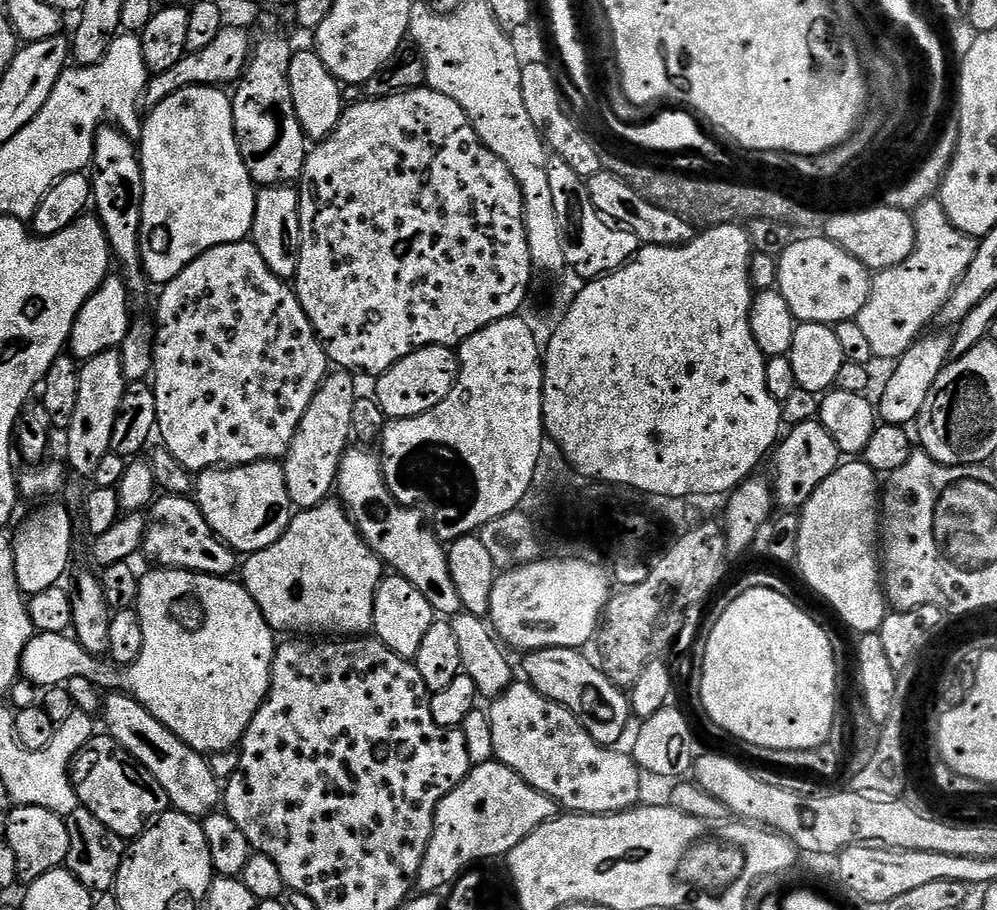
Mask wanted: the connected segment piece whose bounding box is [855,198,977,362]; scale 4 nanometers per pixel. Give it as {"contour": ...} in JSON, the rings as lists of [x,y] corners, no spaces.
{"contour":[[[939,199],[919,204],[912,221],[916,227],[916,245],[910,258],[893,268],[879,269],[873,275],[870,298],[856,315],[856,325],[870,341],[877,361],[899,361],[925,335],[924,327],[939,317],[976,253],[977,241],[953,226]]]}

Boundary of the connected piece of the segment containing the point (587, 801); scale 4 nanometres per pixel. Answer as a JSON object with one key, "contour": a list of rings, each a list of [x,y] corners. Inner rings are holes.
{"contour":[[[513,682],[509,688],[503,692],[502,695],[495,697],[491,701],[492,708],[487,709],[488,720],[492,724],[492,737],[494,738],[494,757],[504,764],[510,770],[514,770],[521,778],[527,782],[530,786],[534,786],[542,794],[552,797],[556,801],[557,805],[561,809],[567,810],[572,814],[583,814],[586,816],[608,816],[612,812],[627,812],[630,808],[635,808],[641,803],[640,800],[640,779],[642,779],[642,773],[640,767],[637,766],[635,760],[627,751],[616,752],[615,747],[605,746],[594,742],[594,738],[589,734],[587,730],[580,724],[580,717],[576,716],[570,710],[566,710],[558,702],[548,700],[546,697],[538,691],[538,689],[532,687],[527,682]]]}

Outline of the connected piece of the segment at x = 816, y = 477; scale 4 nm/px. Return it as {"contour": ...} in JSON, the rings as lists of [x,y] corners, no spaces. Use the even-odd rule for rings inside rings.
{"contour":[[[819,419],[811,420],[805,424],[797,424],[792,432],[779,441],[775,449],[776,456],[776,480],[774,479],[774,500],[781,504],[784,510],[800,510],[812,497],[814,490],[834,474],[834,470],[842,463],[842,453],[830,438],[830,434],[821,426]]]}

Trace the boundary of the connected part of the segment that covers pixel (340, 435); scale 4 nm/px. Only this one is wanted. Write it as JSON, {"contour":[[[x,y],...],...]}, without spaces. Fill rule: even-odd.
{"contour":[[[347,370],[333,371],[314,394],[310,406],[306,406],[306,414],[302,414],[302,422],[294,434],[294,442],[290,442],[290,450],[283,457],[286,490],[290,494],[293,509],[303,510],[324,503],[333,495],[340,479],[340,463],[344,453],[350,447],[348,439],[352,436],[352,423],[356,420],[356,380],[357,377]]]}

